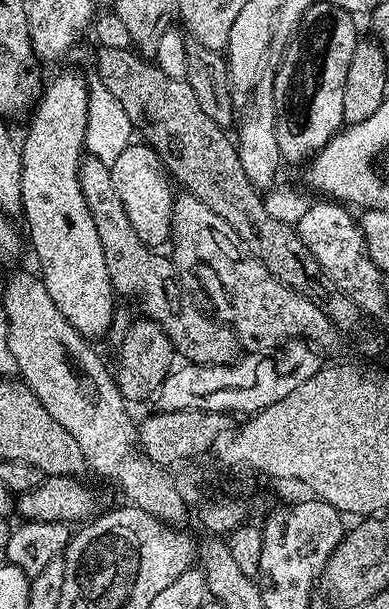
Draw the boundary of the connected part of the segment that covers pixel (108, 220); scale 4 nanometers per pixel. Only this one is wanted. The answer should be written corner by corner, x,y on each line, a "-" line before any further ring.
93,158
81,160
80,185
82,198
86,198
86,206
90,210
90,218
94,218
94,227
98,229
98,239
102,241
102,254
106,257
106,270
110,274
113,293
133,296
144,311
141,313
162,326
166,338
170,338
173,353
181,361
190,364
231,365
232,359
241,355
240,339
232,328
209,315
195,299
192,301
190,297
184,296
188,294
178,283
176,265
163,251
153,250
146,246
146,242
142,242
142,238
138,238
138,230
134,230
130,214
126,214
126,206
122,206
120,189
112,179
111,167

